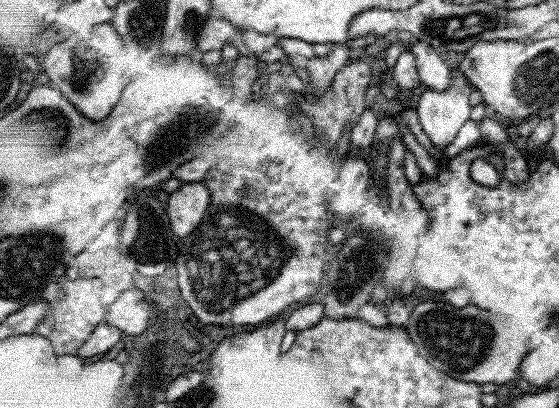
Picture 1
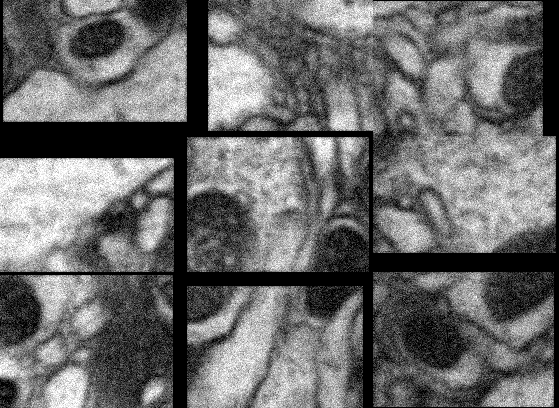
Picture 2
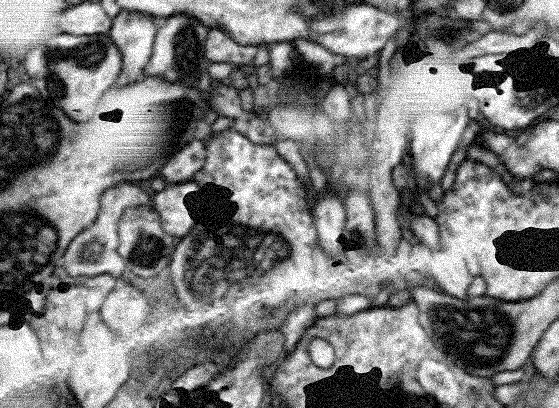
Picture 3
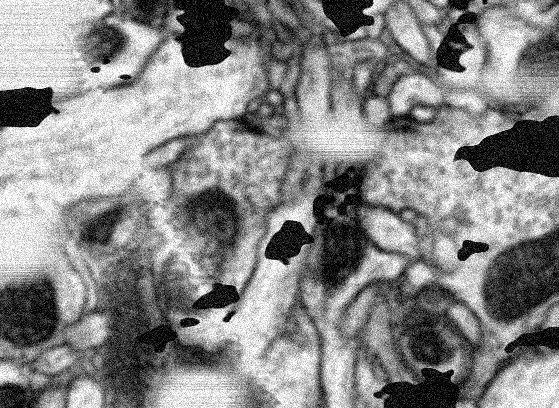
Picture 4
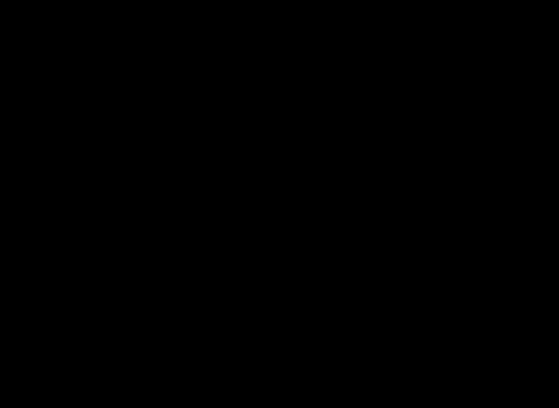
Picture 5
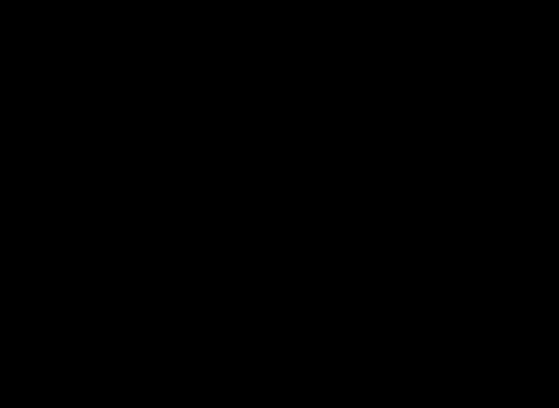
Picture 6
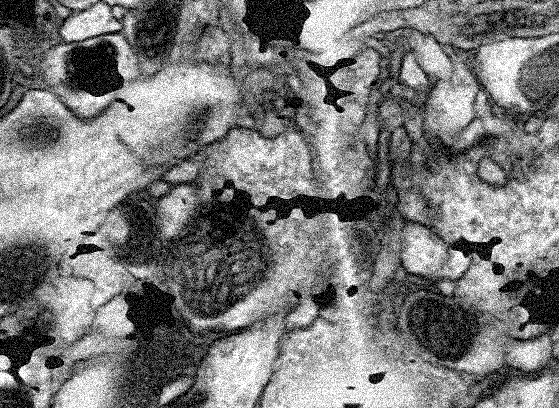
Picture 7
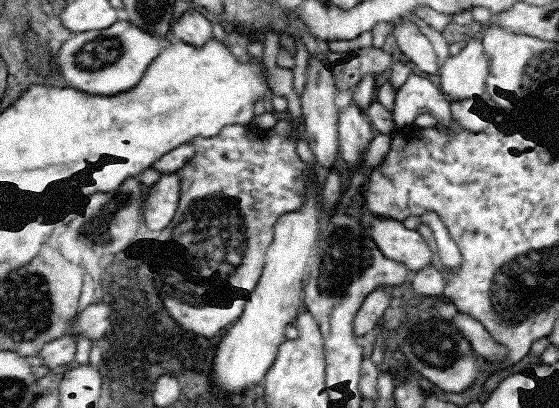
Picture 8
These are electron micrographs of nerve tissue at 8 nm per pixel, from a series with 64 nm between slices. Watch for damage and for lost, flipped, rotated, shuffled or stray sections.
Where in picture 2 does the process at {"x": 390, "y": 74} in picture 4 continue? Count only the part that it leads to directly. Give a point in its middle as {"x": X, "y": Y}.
{"x": 374, "y": 126}

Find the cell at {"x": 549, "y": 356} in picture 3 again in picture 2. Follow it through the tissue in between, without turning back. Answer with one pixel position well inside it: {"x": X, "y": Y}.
{"x": 497, "y": 356}

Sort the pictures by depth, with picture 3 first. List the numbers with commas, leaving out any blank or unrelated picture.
3, 1, 7, 2, 8, 4

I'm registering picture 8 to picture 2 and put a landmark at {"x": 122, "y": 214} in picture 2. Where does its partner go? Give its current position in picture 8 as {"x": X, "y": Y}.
{"x": 134, "y": 193}

